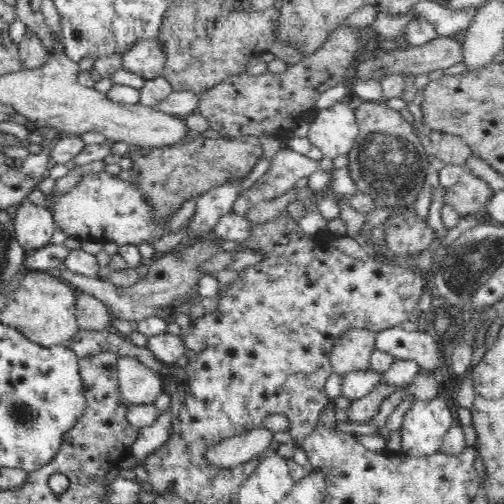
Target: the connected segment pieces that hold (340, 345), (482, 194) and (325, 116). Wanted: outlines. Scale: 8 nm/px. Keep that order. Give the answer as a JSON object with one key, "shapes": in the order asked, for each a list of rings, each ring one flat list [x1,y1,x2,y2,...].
{"shapes":[[[354,329,340,337,330,353,331,370,345,374,366,370,375,351,375,332]],[[467,171,456,186,447,189,444,201,454,206,458,215,466,218,484,214,490,200,494,200,494,194,484,179]],[[344,99,328,109,317,110,314,120,309,123,307,138,310,144,322,152,327,159,338,160,340,156,348,156,354,148,359,135,359,124,354,114,354,100]]]}

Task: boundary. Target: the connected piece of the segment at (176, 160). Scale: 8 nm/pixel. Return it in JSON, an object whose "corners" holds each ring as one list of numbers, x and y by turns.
{"corners":[[191,135,188,142,178,146,152,150,132,147,127,156,134,161,136,170,140,170,138,183,144,188,146,199,152,203,156,219,162,223,193,196,203,195,229,181,245,179,262,158,263,149,256,136,212,139]]}

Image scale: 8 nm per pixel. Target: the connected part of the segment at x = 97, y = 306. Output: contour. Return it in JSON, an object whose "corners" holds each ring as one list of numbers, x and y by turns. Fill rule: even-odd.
{"corners":[[77,291,76,314,79,330,111,329,114,316,111,311,94,296]]}

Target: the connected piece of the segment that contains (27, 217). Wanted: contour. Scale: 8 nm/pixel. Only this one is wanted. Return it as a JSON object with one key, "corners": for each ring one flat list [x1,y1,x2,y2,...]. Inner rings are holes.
{"corners":[[27,201,18,206,14,227,17,242,28,254,50,245,57,230,50,208,36,206]]}

